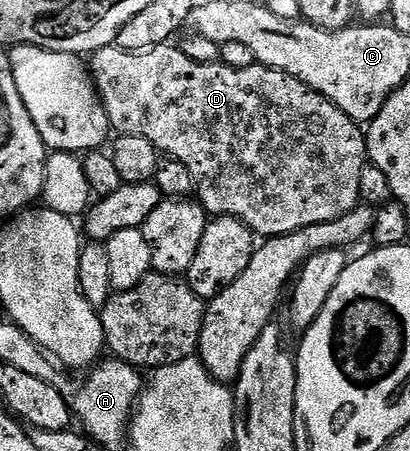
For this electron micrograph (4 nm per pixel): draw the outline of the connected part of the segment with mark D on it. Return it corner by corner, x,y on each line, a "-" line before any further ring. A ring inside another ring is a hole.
113,45
92,52
90,74
96,90
100,93
109,128
116,135
146,137
146,141
150,141
150,145
154,145
161,156
182,161
182,165
190,169
190,177
194,177
195,198
203,205
209,216
225,215
237,219
250,228
253,236
271,237
293,235
298,229
306,229
310,225
322,225
322,221
334,221
343,215
351,216
352,210
358,205
361,206
362,169
364,164
369,162
368,140
361,124
355,123
349,115
342,113
342,109
338,109
326,97
322,97
317,91
286,73
275,71
273,67
259,65
234,69
222,62
199,63
188,57
176,45
152,47
149,51
124,51
121,47

